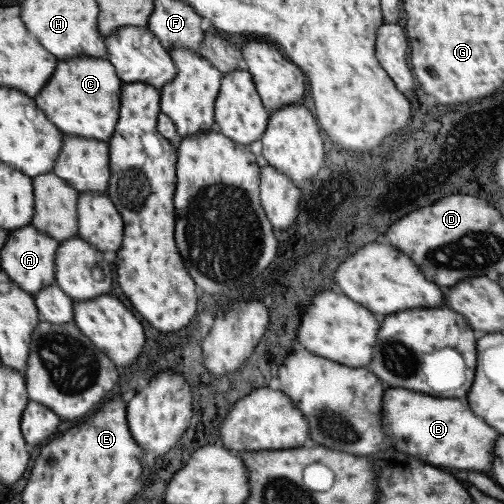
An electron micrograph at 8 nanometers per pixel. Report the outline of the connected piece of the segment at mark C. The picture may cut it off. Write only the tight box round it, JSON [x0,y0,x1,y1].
[33,56,123,142]

